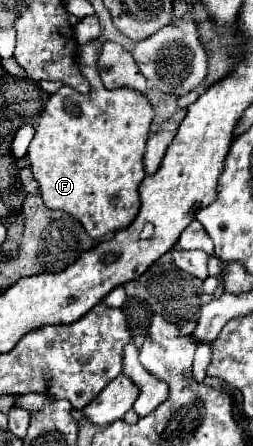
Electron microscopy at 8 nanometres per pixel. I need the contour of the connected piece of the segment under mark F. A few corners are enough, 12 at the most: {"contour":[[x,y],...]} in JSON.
{"contour":[[104,89],[50,95],[28,149],[44,205],[92,239],[138,215],[154,119]]}

